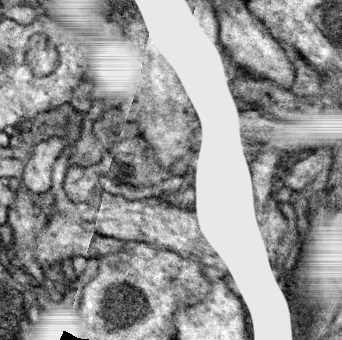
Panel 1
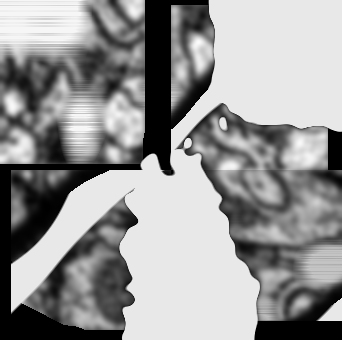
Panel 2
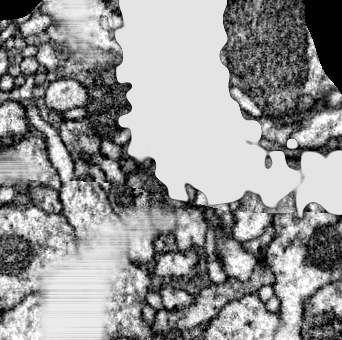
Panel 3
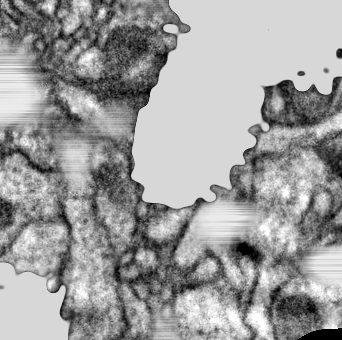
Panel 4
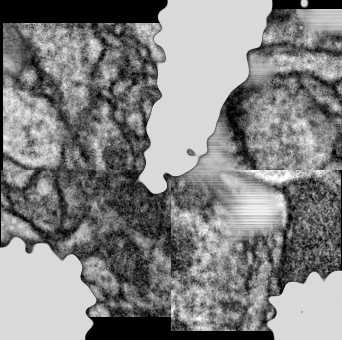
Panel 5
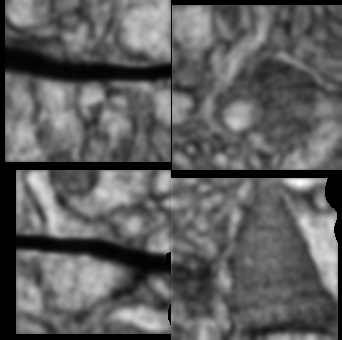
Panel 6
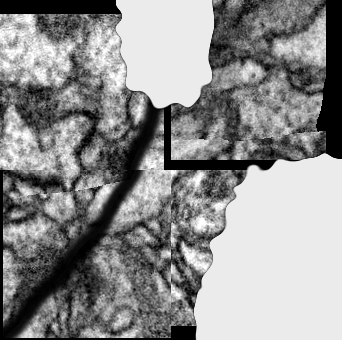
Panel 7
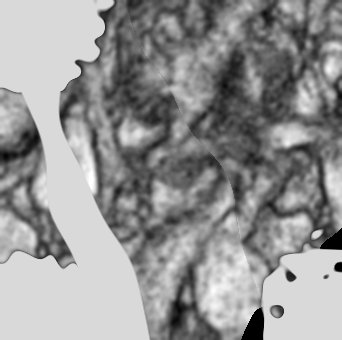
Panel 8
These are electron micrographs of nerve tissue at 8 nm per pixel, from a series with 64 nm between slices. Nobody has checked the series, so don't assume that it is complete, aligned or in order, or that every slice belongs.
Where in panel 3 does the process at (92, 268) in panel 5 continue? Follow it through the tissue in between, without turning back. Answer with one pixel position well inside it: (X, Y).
(61, 94)

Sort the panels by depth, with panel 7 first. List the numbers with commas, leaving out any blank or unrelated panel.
7, 2, 1, 3, 6, 4, 8, 5

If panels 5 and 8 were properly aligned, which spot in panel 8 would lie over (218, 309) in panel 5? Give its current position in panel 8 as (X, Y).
(228, 2)

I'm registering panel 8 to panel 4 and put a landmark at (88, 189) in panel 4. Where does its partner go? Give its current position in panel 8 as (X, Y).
(241, 204)

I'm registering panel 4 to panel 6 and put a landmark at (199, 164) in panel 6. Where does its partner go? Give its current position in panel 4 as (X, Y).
(45, 28)

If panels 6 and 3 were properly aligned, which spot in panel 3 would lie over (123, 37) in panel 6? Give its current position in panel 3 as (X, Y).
(207, 336)

